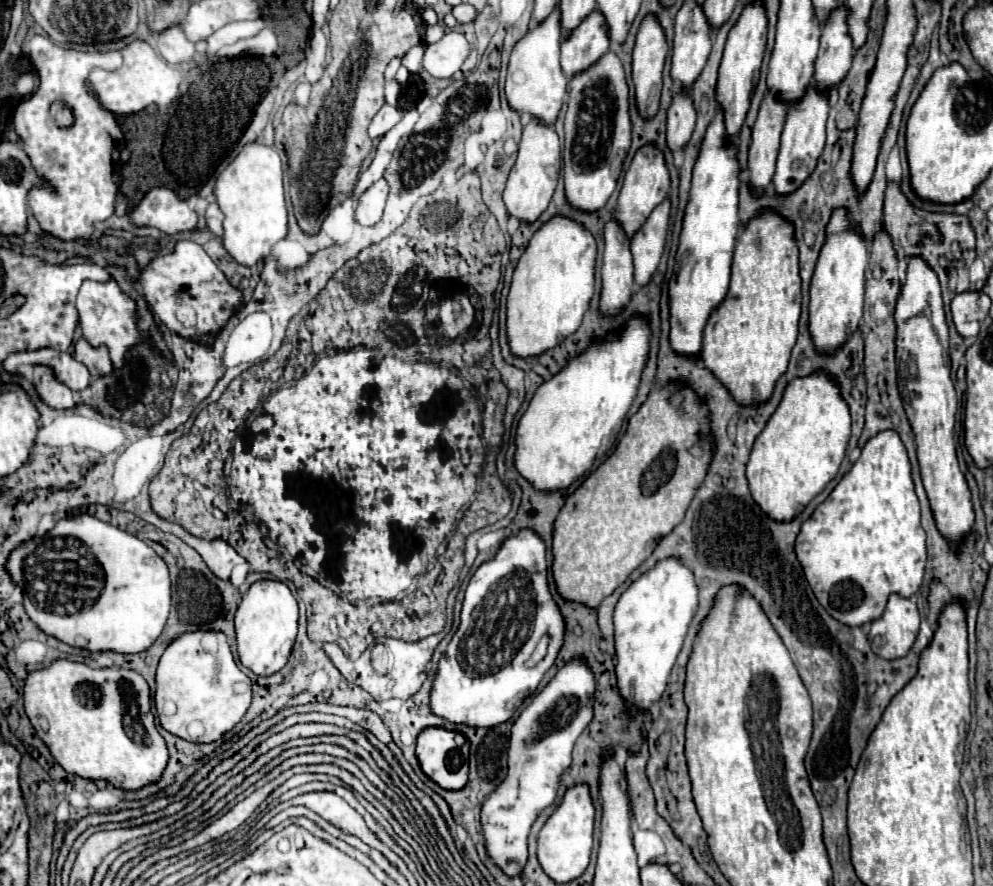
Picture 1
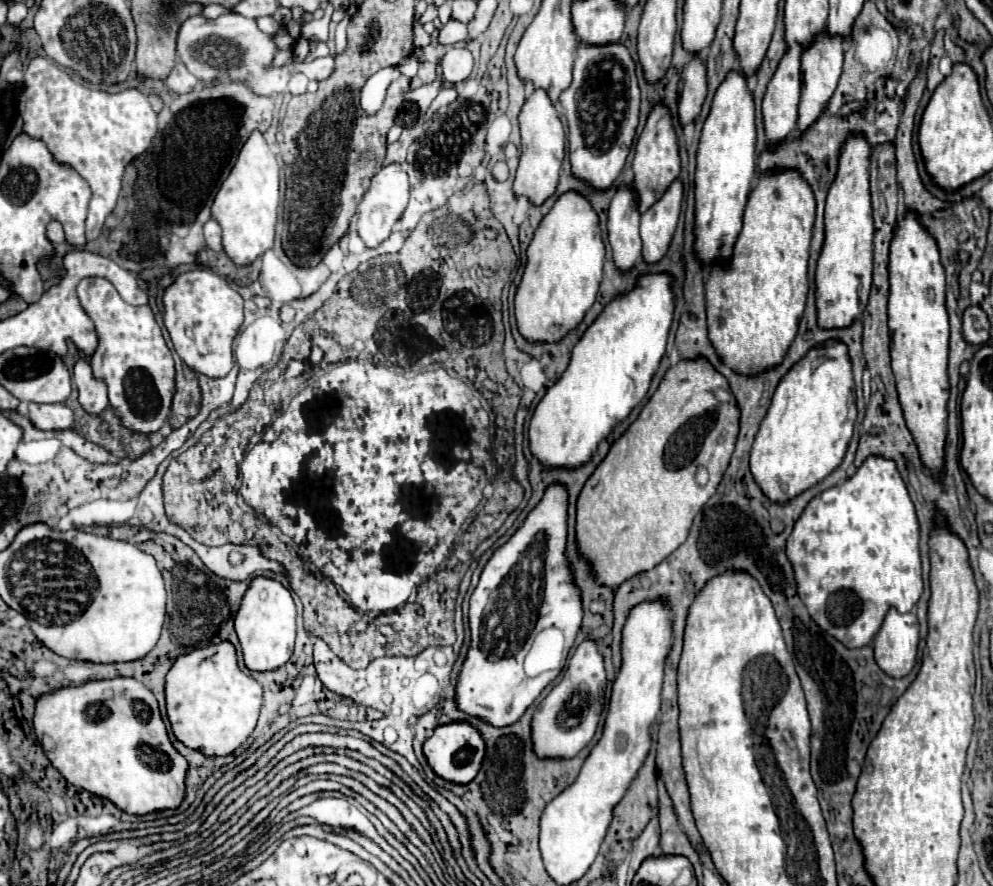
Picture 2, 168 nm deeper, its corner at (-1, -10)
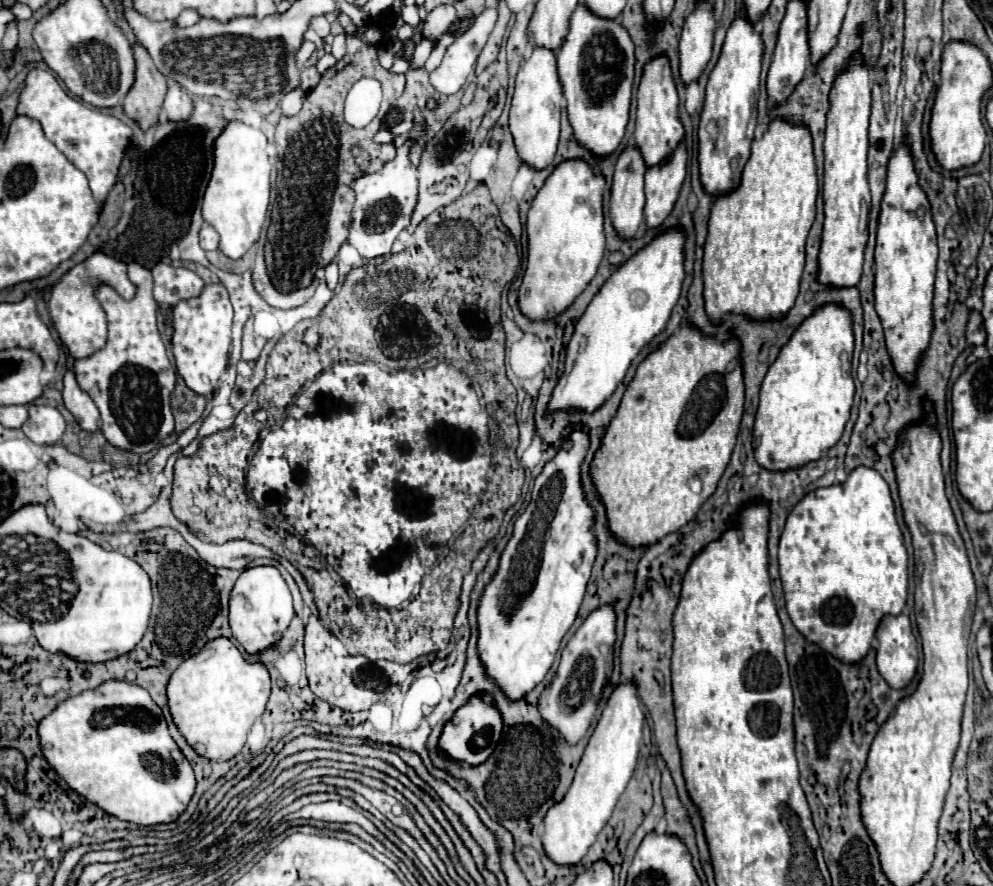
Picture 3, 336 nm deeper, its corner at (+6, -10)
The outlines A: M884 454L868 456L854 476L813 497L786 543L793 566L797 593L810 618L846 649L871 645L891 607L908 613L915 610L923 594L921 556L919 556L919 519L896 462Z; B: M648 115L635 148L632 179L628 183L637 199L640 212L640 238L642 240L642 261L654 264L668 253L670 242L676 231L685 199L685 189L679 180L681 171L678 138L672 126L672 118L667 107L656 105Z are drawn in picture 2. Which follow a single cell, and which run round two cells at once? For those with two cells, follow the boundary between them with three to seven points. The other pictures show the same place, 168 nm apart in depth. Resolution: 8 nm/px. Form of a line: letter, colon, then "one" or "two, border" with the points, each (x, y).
A: one
B: two, border (678, 179), (660, 197), (641, 215)

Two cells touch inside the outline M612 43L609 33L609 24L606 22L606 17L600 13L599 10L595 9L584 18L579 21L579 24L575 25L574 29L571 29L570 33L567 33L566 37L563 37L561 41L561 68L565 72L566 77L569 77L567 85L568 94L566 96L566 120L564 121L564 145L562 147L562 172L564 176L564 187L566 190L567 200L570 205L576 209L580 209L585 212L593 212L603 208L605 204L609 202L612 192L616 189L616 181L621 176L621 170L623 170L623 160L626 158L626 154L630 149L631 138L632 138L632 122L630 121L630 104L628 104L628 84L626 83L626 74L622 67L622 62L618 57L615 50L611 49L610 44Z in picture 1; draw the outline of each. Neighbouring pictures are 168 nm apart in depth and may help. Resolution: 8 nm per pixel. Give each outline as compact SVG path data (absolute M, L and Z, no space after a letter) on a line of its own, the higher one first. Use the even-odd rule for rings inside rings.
M592 10L561 41L562 71L572 77L586 70L610 51L611 43L606 17L599 10Z
M615 50L603 54L599 60L586 70L569 77L566 96L566 120L564 121L564 145L562 147L562 172L567 200L576 209L593 212L603 208L609 202L616 189L616 181L623 170L623 160L630 149L632 122L630 104L628 104L628 84L622 62Z

